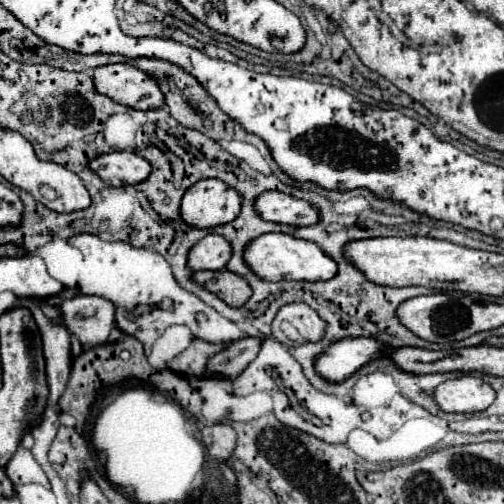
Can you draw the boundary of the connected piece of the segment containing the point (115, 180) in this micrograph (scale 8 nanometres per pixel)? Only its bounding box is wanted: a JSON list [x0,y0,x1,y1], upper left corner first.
[90,151,150,187]

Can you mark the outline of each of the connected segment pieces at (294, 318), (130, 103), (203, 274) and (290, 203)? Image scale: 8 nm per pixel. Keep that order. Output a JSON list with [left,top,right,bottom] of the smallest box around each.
[[272,303,326,343],[92,63,166,111],[192,269,252,307],[256,191,320,227]]

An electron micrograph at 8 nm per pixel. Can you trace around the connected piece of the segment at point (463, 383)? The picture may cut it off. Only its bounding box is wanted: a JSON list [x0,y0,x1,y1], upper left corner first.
[434,375,494,413]

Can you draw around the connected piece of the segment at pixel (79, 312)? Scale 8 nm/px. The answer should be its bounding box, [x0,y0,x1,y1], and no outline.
[60,295,116,347]

